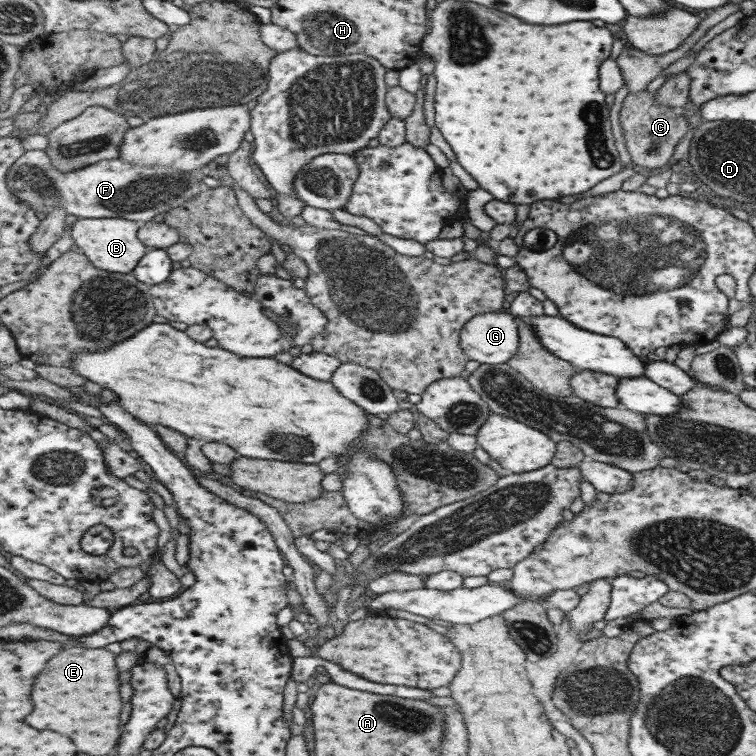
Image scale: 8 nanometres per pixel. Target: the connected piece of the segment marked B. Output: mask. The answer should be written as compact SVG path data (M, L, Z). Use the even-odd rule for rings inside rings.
M123 217L78 219L73 224L72 239L80 252L86 253L89 260L105 271L133 273L149 248L139 239L141 224Z

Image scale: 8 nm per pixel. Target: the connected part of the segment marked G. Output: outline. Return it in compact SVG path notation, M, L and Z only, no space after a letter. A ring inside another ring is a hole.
M503 312L471 318L462 330L463 351L480 364L503 364L519 352L517 318Z

